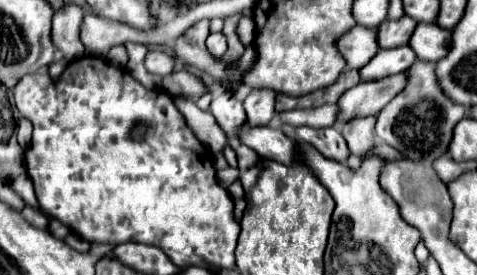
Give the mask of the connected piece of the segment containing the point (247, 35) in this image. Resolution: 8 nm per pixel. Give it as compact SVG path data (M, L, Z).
M242 18L240 20L240 26L238 26L238 34L240 34L240 40L248 46L248 44L252 44L254 42L254 30L256 30L256 26L254 26L254 20L250 20L250 18Z

